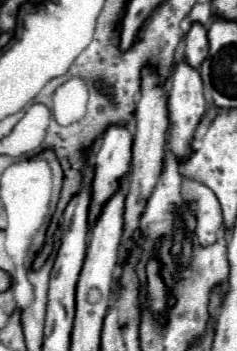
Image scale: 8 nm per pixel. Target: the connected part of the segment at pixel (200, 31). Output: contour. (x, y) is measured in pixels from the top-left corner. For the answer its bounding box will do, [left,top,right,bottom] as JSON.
[185,24,207,68]

